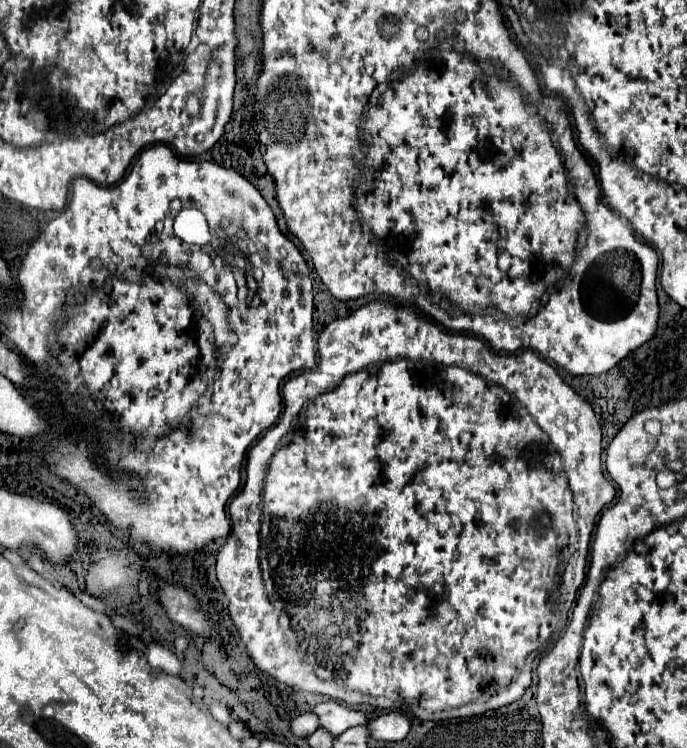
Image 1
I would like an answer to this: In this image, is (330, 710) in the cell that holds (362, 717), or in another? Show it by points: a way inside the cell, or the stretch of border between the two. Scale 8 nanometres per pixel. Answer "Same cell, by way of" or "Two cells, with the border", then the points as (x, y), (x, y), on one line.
Same cell, by way of (346, 717)

